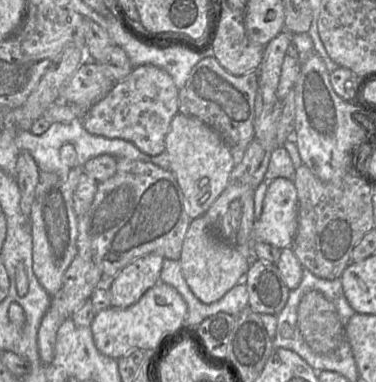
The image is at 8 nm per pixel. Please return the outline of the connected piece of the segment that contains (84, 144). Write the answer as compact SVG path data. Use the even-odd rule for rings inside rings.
M80 121L74 122L54 122L50 127L41 135L34 137L21 135L16 138L16 143L22 151L28 151L35 162L37 163L41 172L57 173L58 170L64 169L64 163L61 161L60 149L64 144L71 144L75 150L75 156L70 157L70 161L75 161L74 168L82 168L82 166L90 159L100 155L111 155L116 158L126 158L129 160L148 162L165 170L169 170L170 160L166 152L150 156L138 149L133 143L122 139L111 139L99 135L94 135L86 131Z

